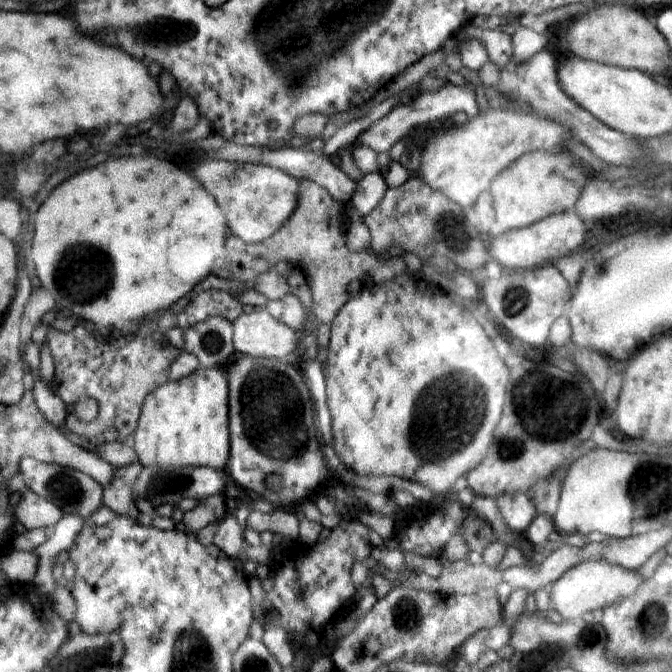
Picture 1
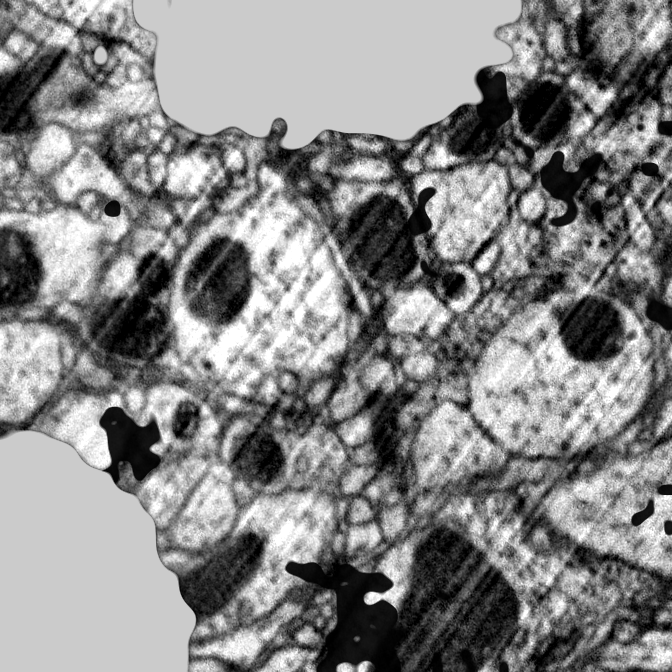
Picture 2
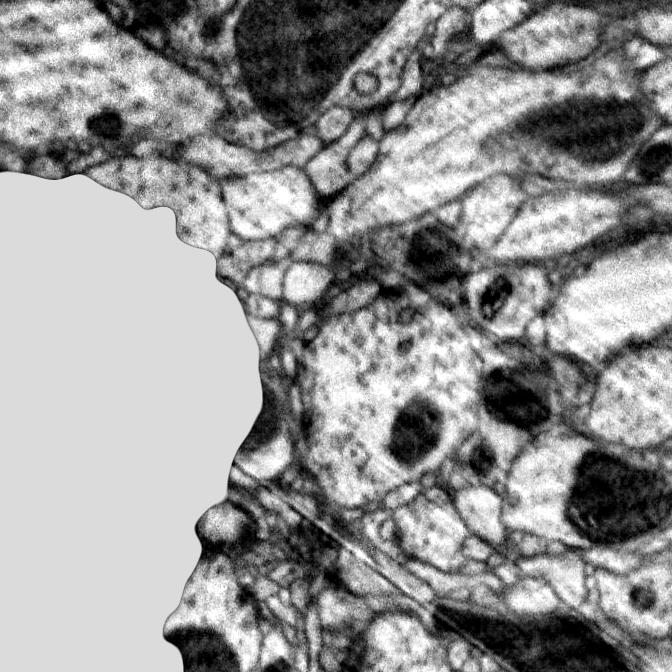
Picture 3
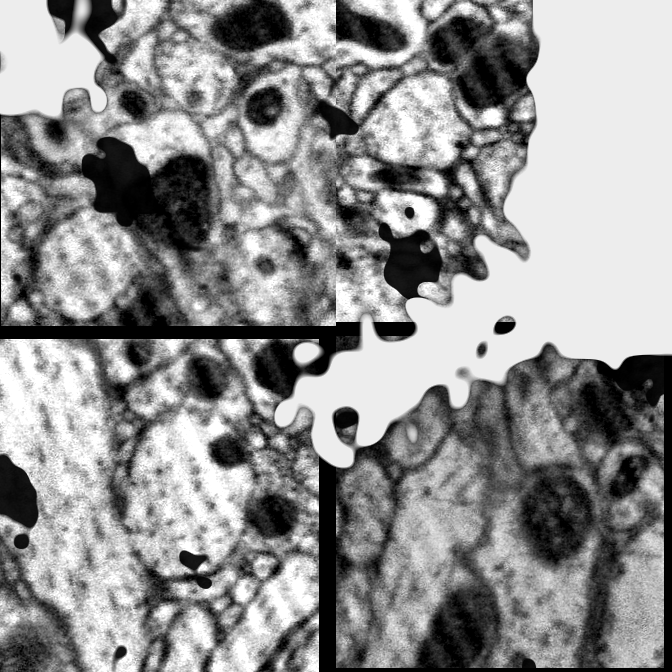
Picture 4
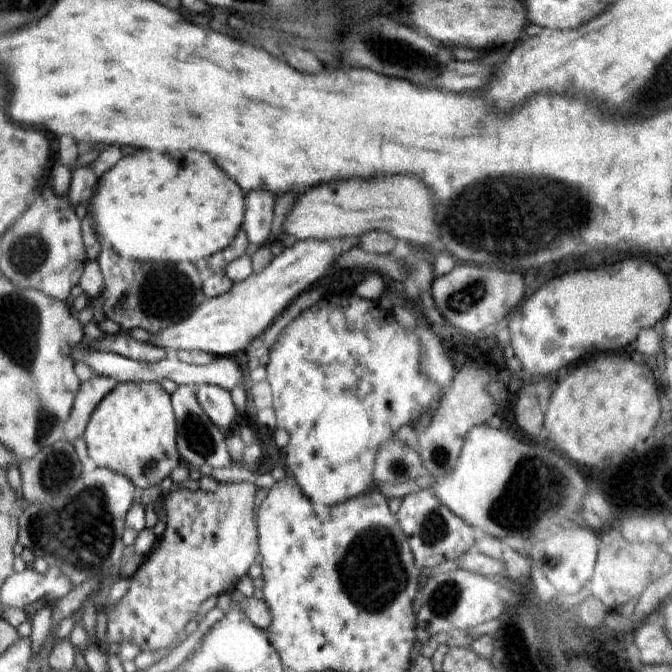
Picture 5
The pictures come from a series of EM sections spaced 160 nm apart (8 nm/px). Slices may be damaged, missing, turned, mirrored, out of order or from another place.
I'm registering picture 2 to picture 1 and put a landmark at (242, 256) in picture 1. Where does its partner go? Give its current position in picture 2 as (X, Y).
(449, 386)

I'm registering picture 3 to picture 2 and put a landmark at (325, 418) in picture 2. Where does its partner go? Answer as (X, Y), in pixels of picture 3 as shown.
(370, 261)

